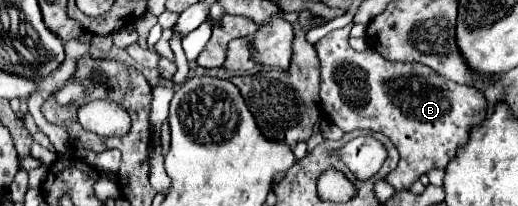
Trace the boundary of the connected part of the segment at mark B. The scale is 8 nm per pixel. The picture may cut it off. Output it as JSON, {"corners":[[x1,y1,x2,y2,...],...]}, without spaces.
{"corners":[[351,22,343,29,331,31,315,43,321,61,321,101,323,113,343,131,367,129,383,133,397,147,401,161,387,181,397,189,409,189,423,173,445,169,453,155,467,143,475,125,487,115,487,101,475,87,453,83,437,75,427,65,393,63,377,51,357,53,347,43]]}

